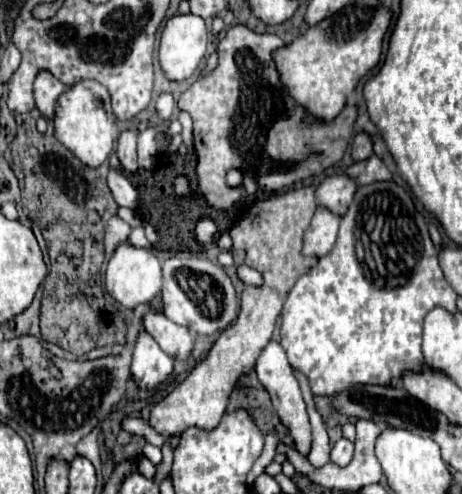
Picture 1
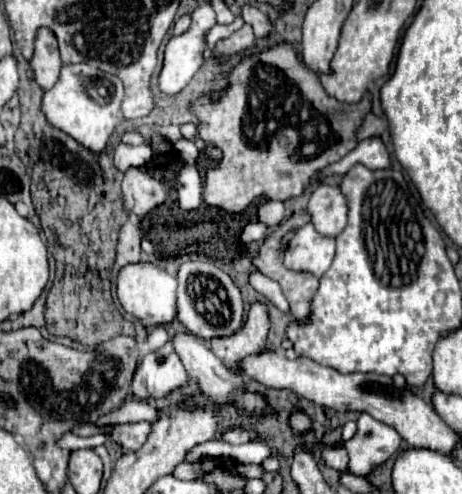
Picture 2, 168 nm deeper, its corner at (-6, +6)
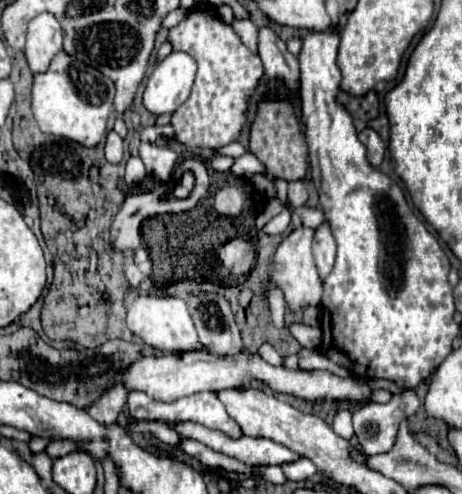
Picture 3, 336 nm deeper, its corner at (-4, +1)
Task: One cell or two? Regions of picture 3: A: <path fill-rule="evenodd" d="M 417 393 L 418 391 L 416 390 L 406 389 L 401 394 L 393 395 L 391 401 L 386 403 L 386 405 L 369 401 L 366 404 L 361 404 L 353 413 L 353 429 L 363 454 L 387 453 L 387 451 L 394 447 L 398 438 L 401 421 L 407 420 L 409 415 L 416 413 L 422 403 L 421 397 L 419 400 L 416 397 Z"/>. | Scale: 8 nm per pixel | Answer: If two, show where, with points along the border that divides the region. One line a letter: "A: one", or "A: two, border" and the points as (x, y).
A: one

